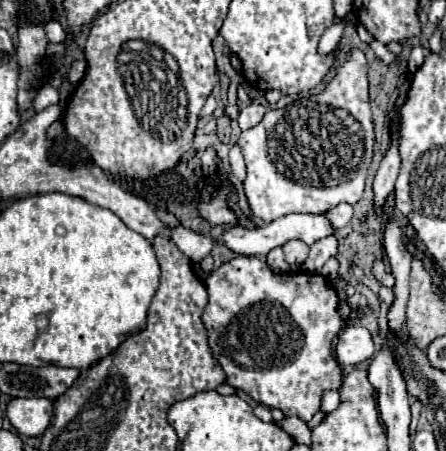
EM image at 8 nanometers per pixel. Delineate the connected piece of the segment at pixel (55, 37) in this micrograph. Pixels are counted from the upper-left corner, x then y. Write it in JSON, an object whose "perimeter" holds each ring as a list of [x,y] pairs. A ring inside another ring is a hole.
{"perimeter":[[[51,20],[44,24],[44,29],[49,42],[62,43],[65,41],[67,34],[59,22]]]}

